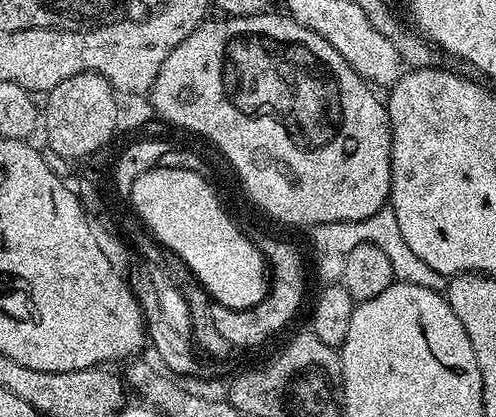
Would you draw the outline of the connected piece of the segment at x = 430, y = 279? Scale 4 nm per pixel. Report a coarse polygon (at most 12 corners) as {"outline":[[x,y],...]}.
{"outline":[[390,206],[357,222],[316,224],[316,250],[342,258],[378,246],[396,281],[440,294],[448,277],[409,250]]}

